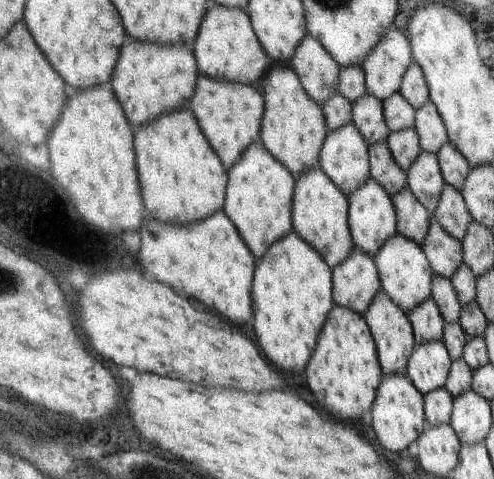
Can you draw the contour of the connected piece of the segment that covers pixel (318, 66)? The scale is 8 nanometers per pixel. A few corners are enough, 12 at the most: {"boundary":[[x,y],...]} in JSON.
{"boundary":[[315,36],[291,62],[314,101],[338,91],[342,67]]}

